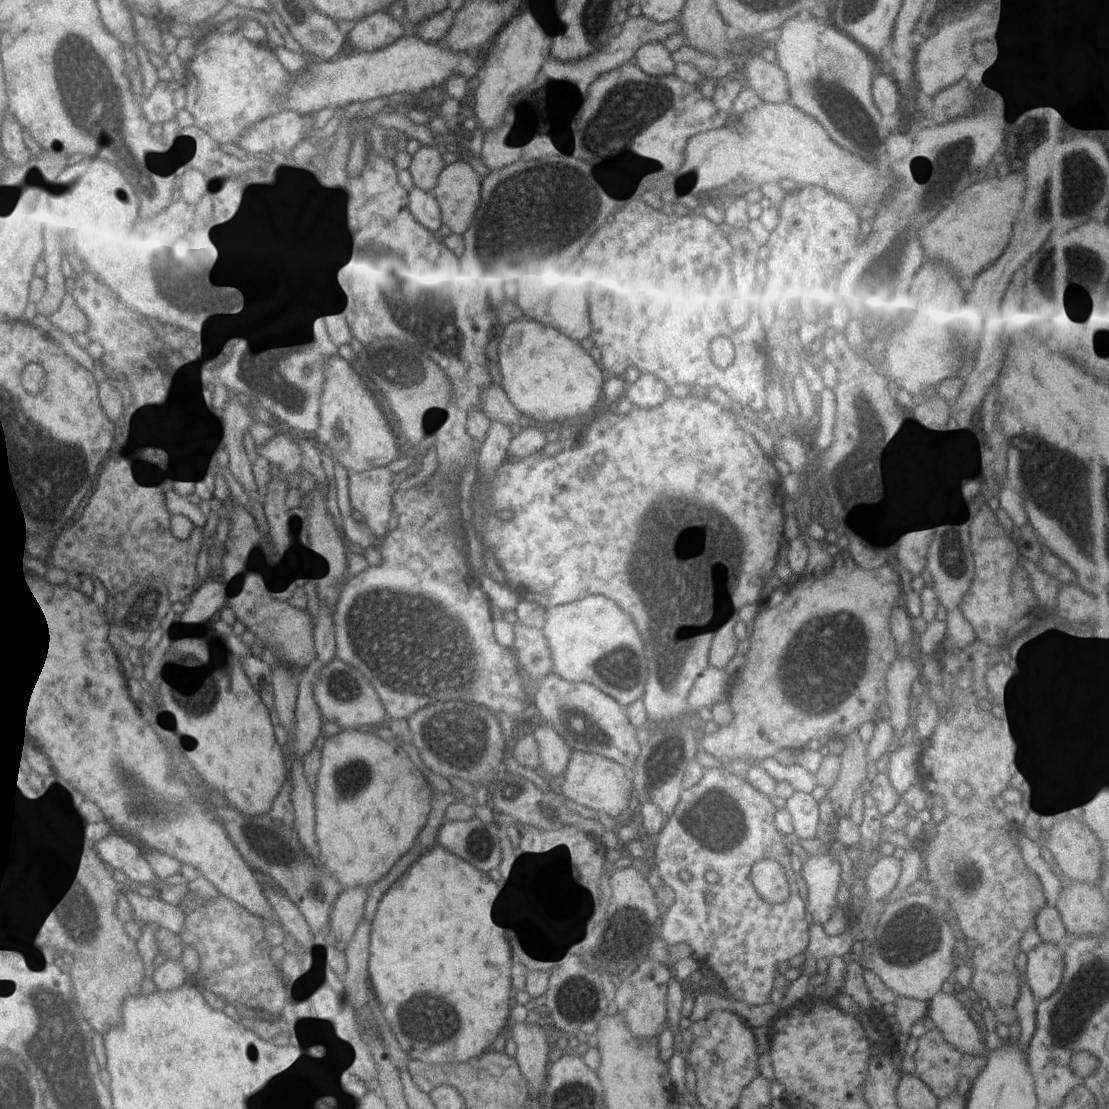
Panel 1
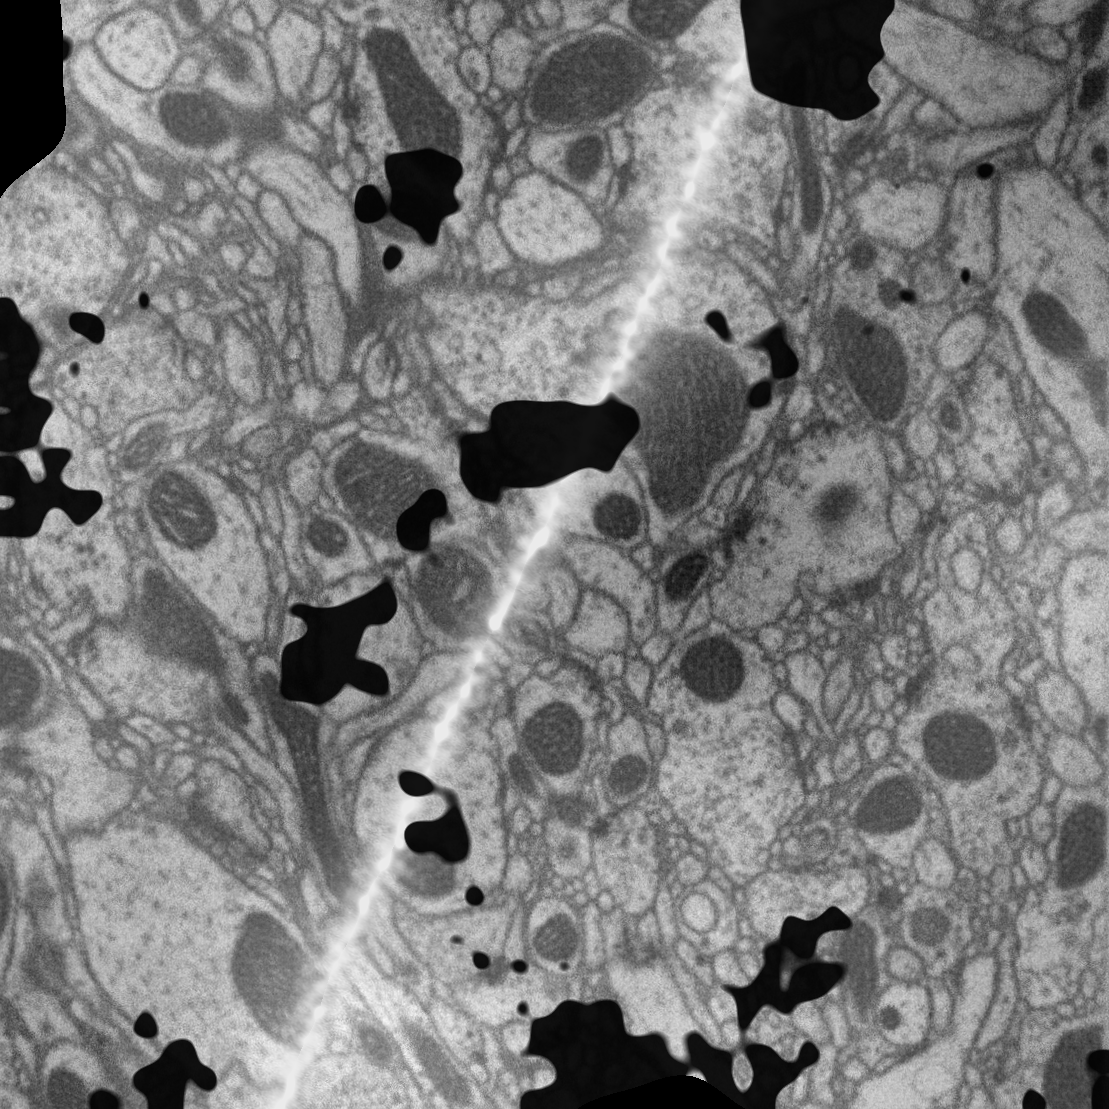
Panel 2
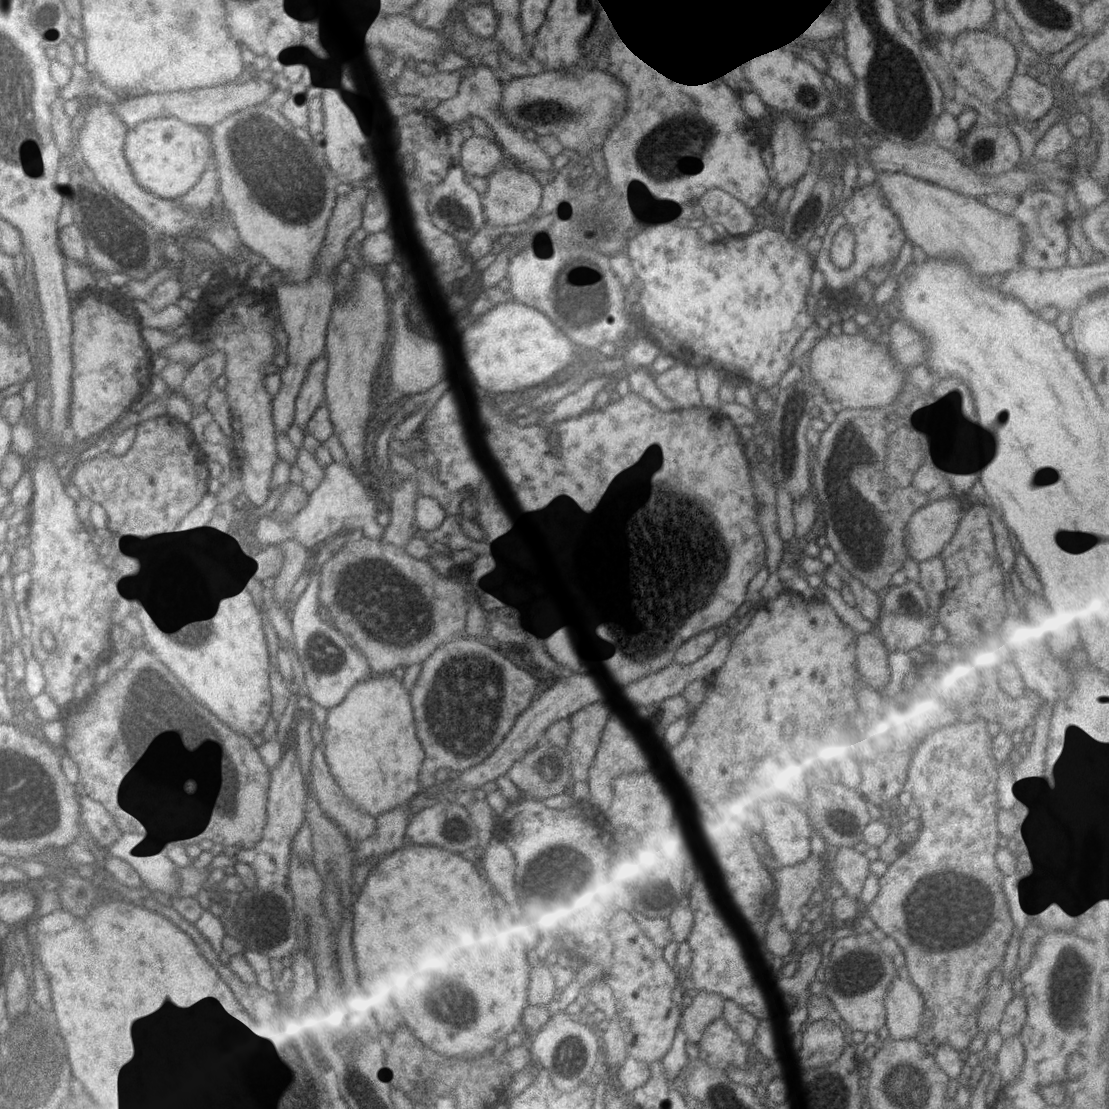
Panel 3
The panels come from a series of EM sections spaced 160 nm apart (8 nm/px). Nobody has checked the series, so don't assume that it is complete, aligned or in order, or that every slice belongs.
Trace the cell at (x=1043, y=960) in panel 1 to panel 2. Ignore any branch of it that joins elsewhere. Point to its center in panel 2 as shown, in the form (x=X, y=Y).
(x=1031, y=858)

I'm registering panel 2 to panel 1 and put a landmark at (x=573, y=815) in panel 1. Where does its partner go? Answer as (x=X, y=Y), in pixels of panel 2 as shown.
(x=572, y=662)

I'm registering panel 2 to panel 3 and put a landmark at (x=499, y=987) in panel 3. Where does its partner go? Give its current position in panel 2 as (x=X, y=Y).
(x=485, y=861)

